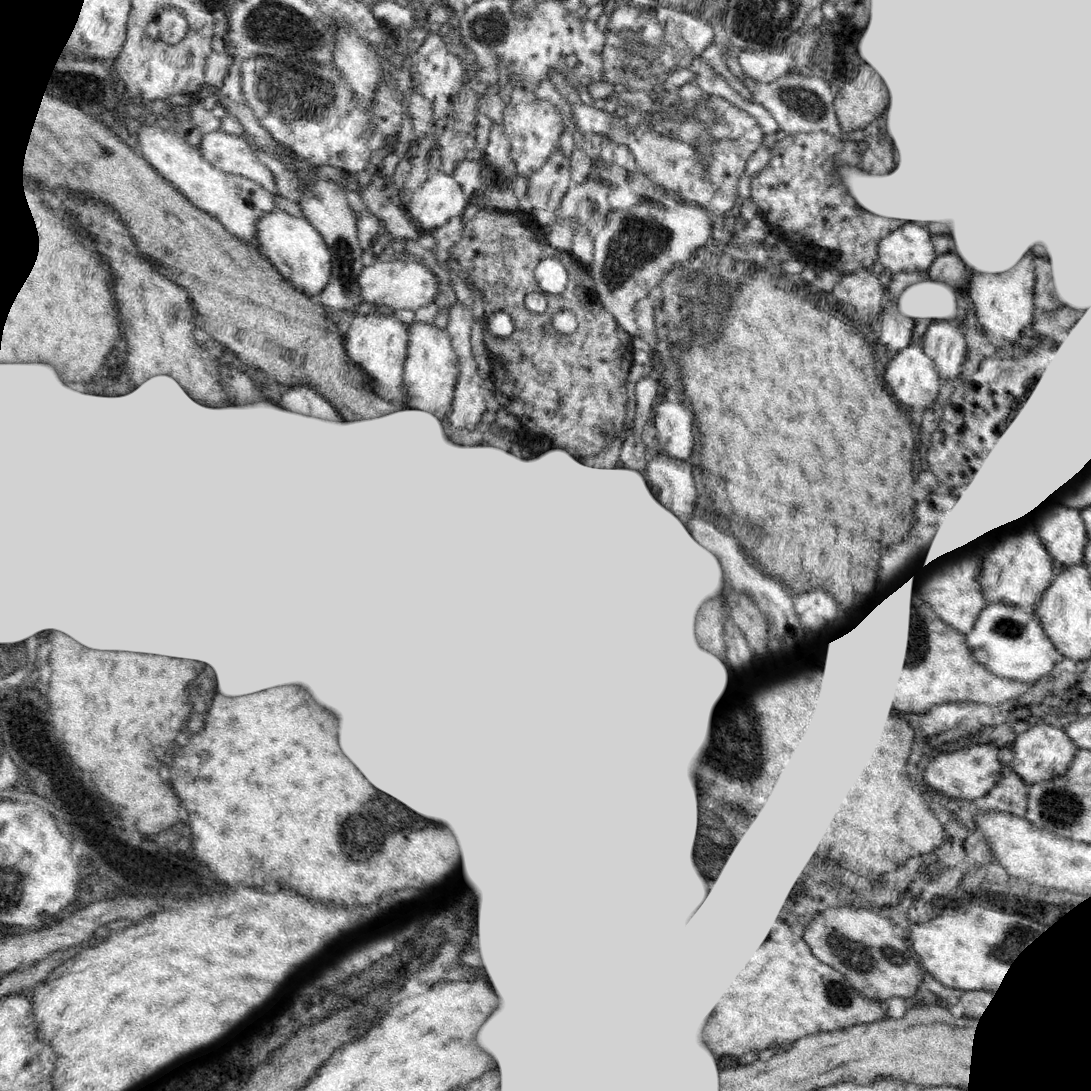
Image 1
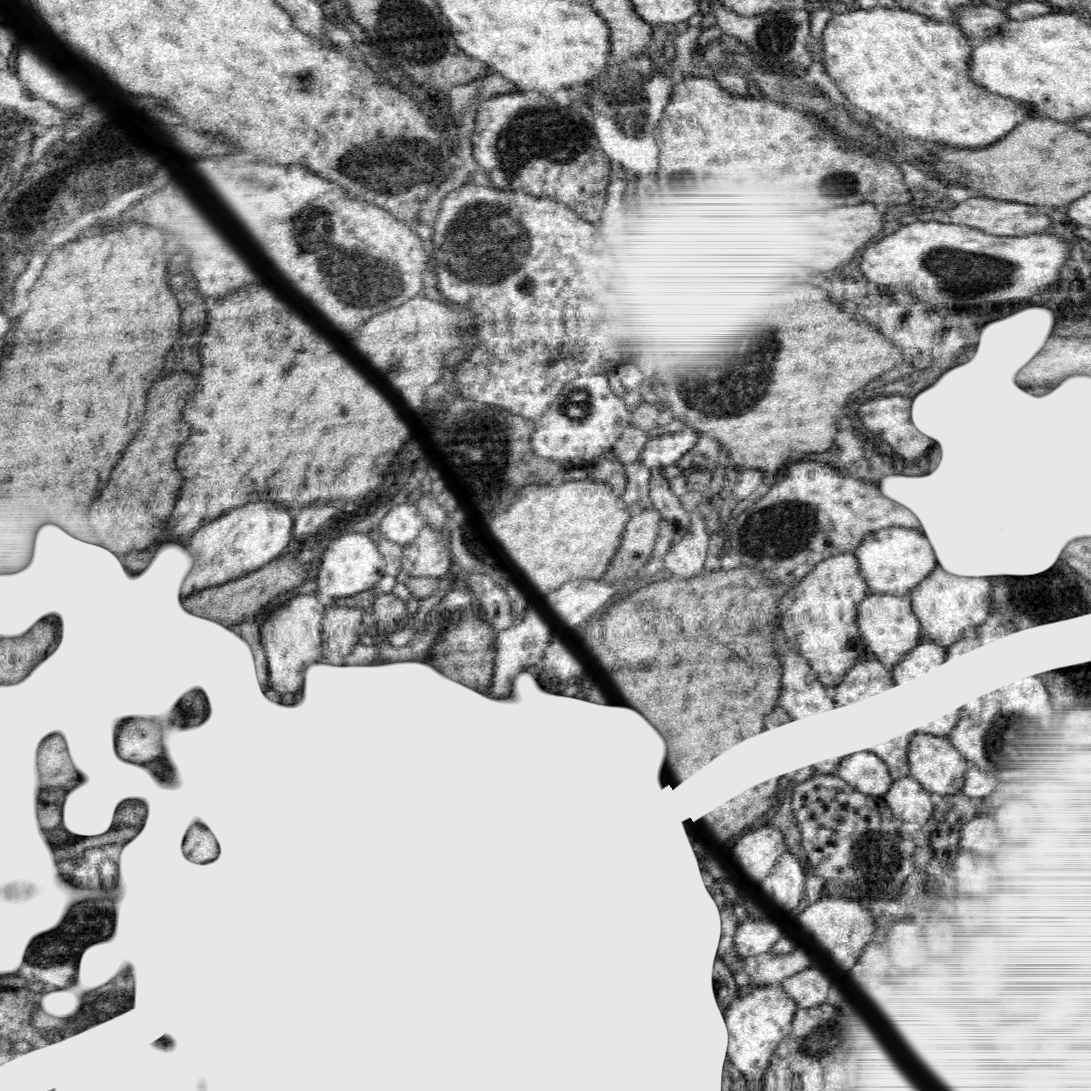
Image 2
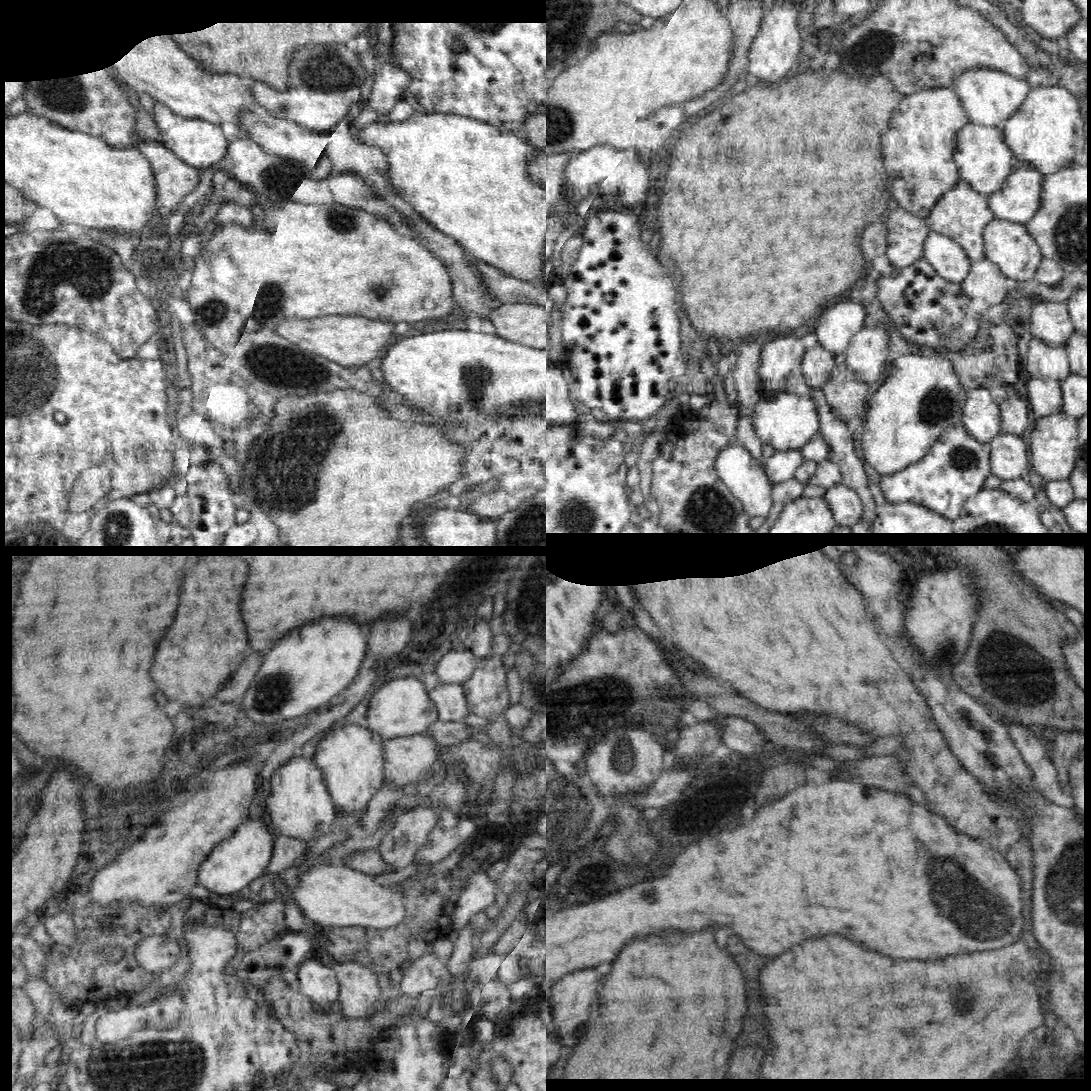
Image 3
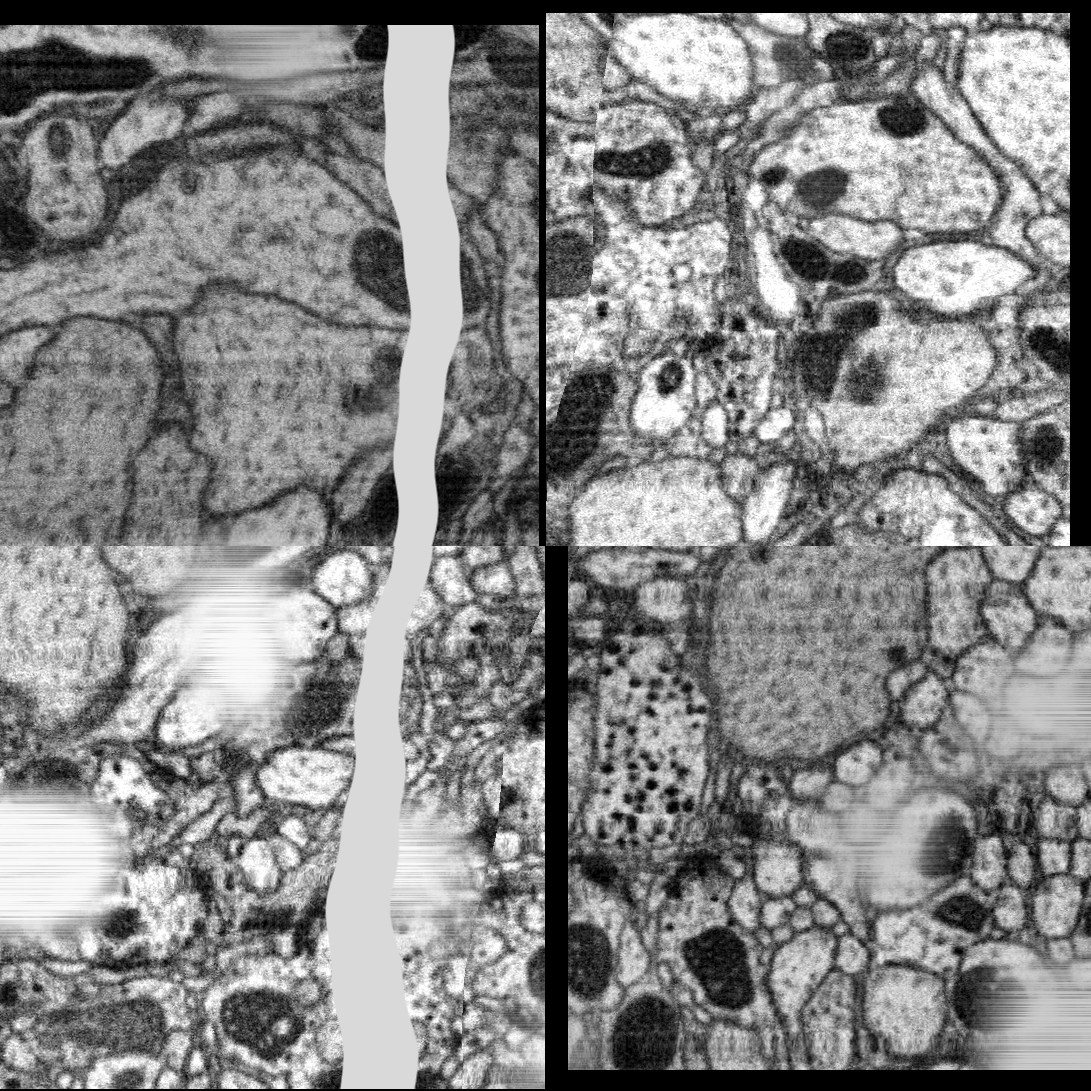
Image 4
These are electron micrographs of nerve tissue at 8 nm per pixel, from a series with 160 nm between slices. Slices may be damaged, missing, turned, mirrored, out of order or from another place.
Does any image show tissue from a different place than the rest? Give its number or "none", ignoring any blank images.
none

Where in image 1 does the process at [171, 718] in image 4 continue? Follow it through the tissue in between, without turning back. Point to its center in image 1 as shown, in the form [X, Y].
[296, 248]

